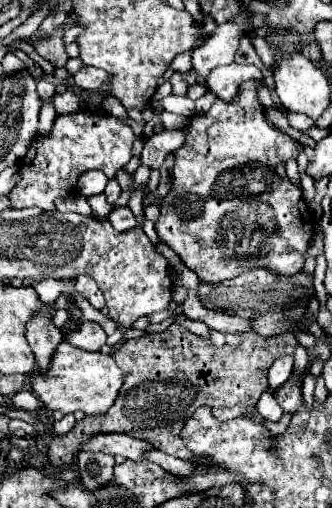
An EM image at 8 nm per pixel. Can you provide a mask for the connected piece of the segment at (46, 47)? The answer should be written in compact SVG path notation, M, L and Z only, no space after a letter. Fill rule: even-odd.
M58 29L50 37L34 41L34 49L38 51L38 55L44 57L46 61L50 61L56 67L64 67L64 63L68 61L68 55L66 55L66 49L64 49L64 43L62 43L62 33L64 31Z

